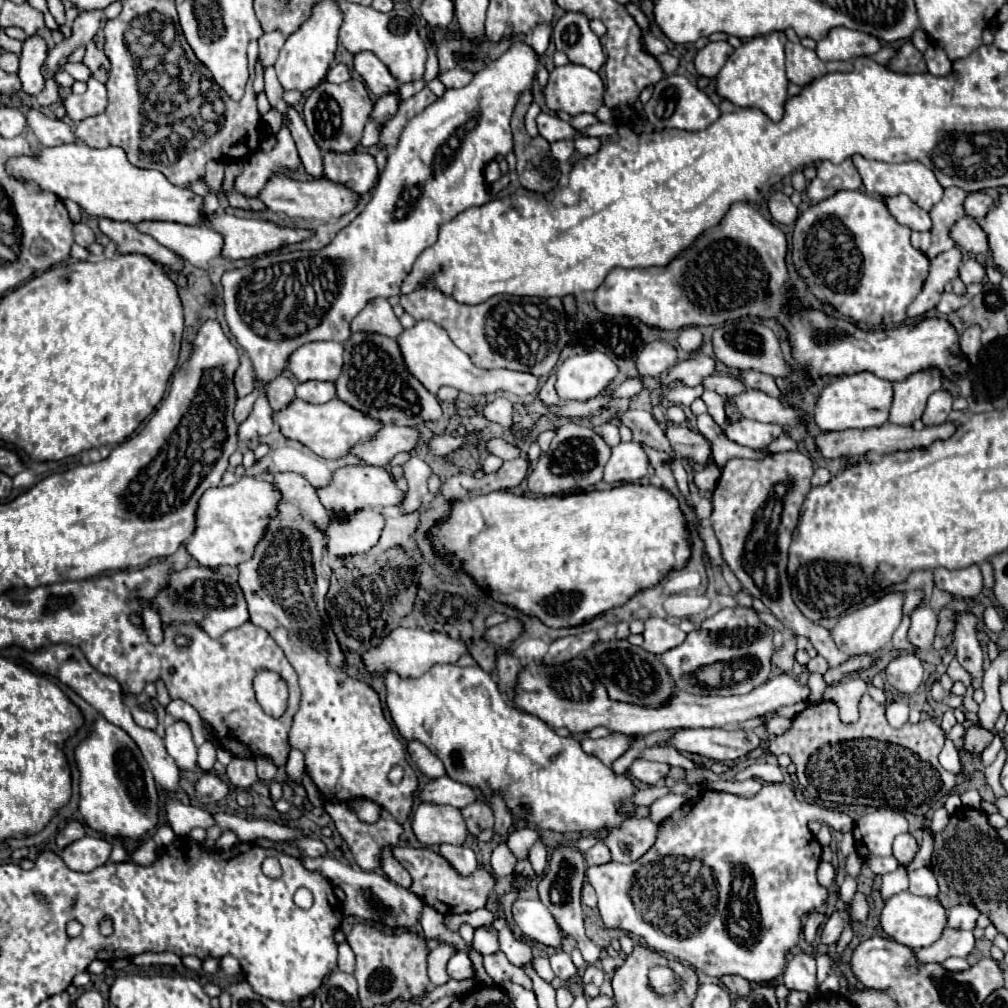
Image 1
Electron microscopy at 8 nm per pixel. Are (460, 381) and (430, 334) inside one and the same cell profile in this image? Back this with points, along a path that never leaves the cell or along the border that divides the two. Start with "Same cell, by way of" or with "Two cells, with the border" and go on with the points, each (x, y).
Same cell, by way of (439, 358)

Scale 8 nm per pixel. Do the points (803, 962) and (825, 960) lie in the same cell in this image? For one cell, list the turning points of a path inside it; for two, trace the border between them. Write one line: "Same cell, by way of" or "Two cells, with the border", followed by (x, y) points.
Two cells, with the border (809, 994), (815, 993), (817, 989), (817, 959)

